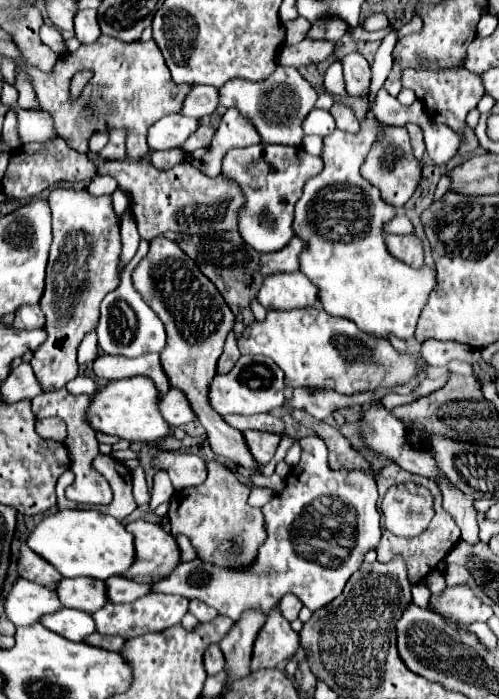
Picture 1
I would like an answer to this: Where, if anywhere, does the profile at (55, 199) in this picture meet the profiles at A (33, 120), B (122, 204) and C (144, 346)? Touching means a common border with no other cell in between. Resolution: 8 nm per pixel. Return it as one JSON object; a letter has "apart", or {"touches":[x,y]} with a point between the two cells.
{"A":"apart","B":{"touches":[114,210]},"C":{"touches":[105,297]}}

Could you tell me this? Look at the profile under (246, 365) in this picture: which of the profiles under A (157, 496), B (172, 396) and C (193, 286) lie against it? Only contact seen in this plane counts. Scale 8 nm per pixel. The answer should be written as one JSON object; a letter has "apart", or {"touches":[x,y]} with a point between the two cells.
{"A":"apart","B":"apart","C":{"touches":[208,400]}}

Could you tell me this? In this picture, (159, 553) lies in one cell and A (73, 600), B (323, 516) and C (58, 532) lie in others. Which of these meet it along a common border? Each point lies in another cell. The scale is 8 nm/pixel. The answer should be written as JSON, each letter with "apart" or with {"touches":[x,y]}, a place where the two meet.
{"A":"apart","B":{"touches":[166,574]},"C":{"touches":[134,548]}}

